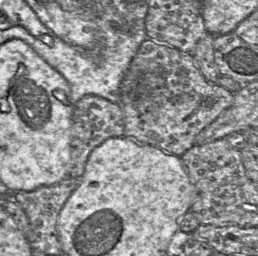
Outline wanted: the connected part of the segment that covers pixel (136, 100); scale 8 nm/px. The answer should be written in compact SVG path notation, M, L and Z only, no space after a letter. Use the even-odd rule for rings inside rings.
M147 38L131 60L120 87L120 102L114 104L120 107L123 114L124 135L182 156L195 145L196 136L233 104L233 99L234 93L205 79L190 54Z

